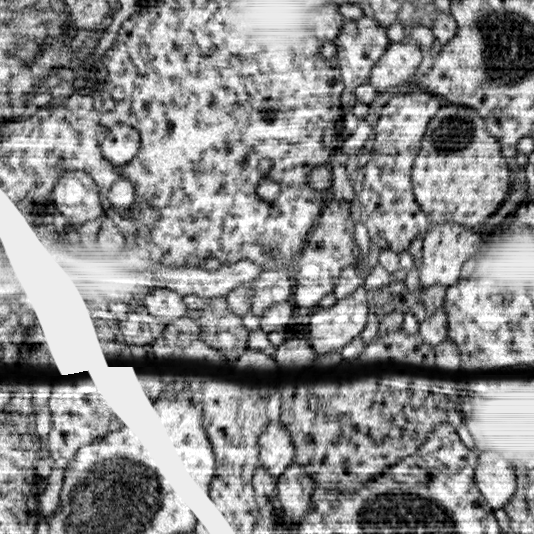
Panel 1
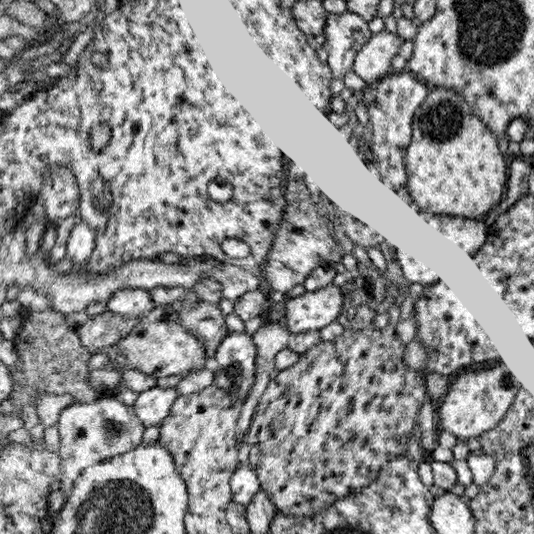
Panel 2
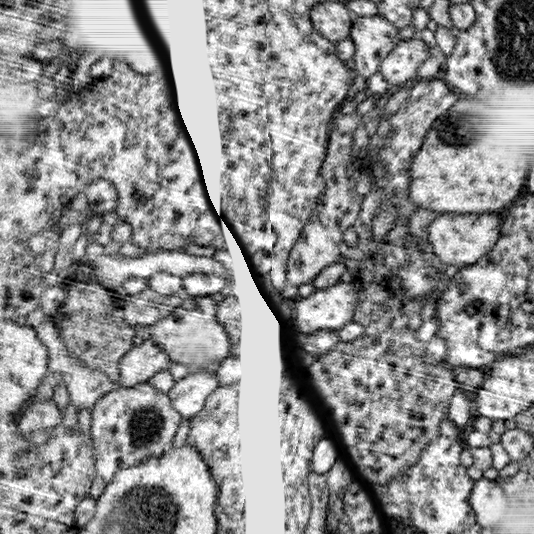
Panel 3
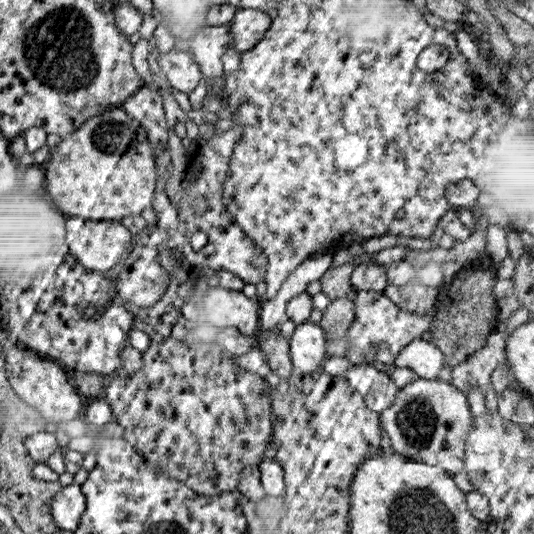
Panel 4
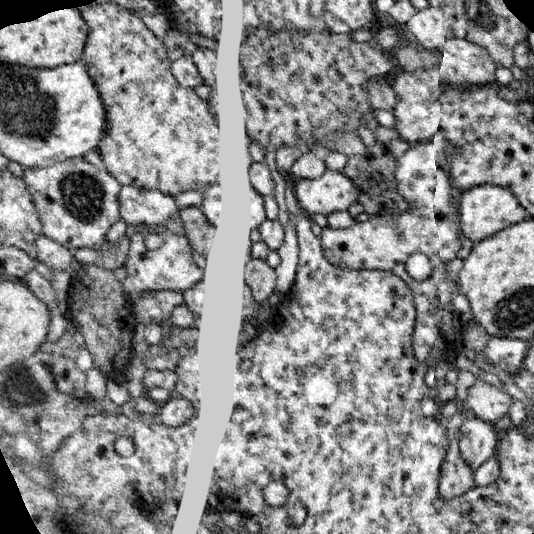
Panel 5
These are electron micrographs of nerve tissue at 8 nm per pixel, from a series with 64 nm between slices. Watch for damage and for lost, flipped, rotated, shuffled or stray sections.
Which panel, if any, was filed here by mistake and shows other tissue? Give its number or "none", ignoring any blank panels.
none

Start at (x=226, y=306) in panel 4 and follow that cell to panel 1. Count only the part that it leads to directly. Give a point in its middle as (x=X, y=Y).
(x=332, y=330)

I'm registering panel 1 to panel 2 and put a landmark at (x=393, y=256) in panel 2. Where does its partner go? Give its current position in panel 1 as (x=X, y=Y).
(x=417, y=251)

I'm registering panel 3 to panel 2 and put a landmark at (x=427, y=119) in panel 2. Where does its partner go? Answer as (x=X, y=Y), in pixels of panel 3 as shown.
(x=454, y=125)

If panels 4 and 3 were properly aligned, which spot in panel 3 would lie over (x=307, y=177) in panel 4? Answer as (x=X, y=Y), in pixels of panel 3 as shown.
(x=251, y=195)

